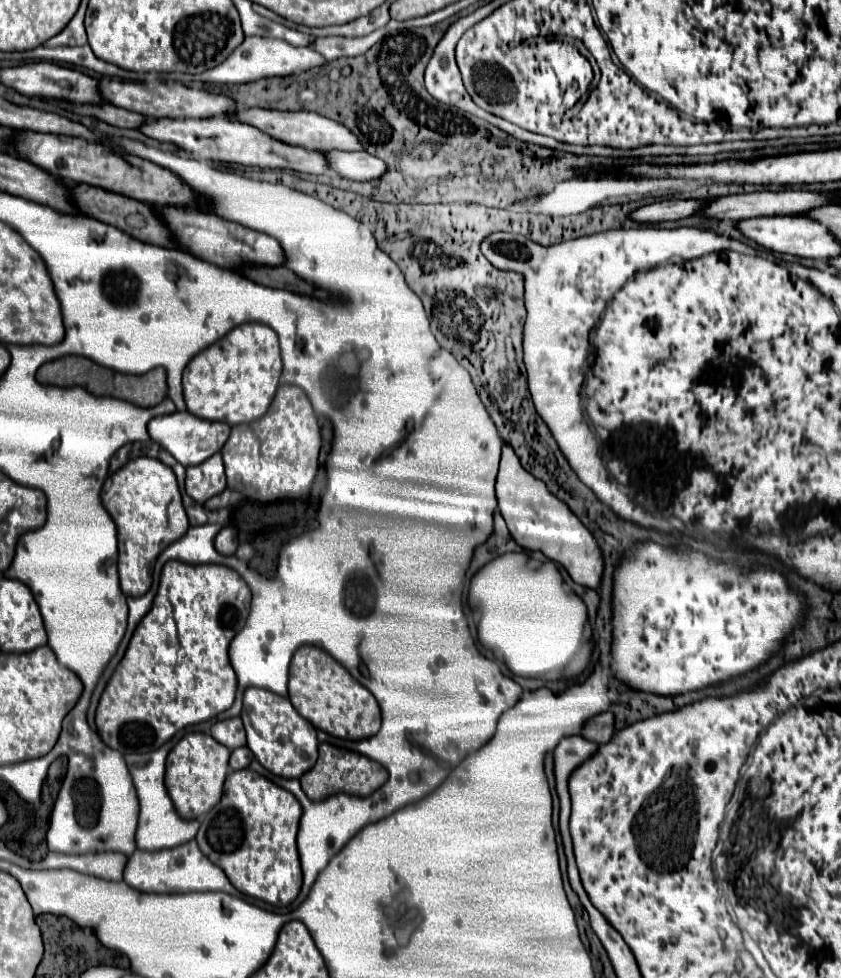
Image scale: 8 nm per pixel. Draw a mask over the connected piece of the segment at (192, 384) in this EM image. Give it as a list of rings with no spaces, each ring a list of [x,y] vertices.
[[[259,322],[235,326],[227,336],[201,350],[183,370],[187,410],[205,420],[223,420],[229,426],[261,418],[277,392],[281,376],[279,342],[273,328]]]

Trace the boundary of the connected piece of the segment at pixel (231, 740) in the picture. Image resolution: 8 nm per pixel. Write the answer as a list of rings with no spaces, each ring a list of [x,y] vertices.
[[[239,716],[235,718],[227,718],[227,720],[219,720],[211,726],[211,736],[221,742],[223,746],[227,746],[229,750],[239,748],[245,744],[245,730],[243,730],[243,722]]]

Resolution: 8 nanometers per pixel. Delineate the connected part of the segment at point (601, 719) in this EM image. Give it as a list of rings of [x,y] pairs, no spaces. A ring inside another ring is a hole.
[[[601,712],[591,716],[581,730],[581,736],[595,742],[595,744],[605,744],[609,742],[609,738],[613,736],[615,728],[613,728],[613,714],[611,712]]]

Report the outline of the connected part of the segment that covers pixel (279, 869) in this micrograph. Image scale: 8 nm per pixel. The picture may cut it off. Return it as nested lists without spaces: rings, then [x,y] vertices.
[[[243,768],[227,774],[223,798],[203,816],[195,840],[199,850],[225,870],[239,892],[273,906],[287,906],[301,890],[301,866],[295,846],[299,818],[301,804],[291,792]]]

